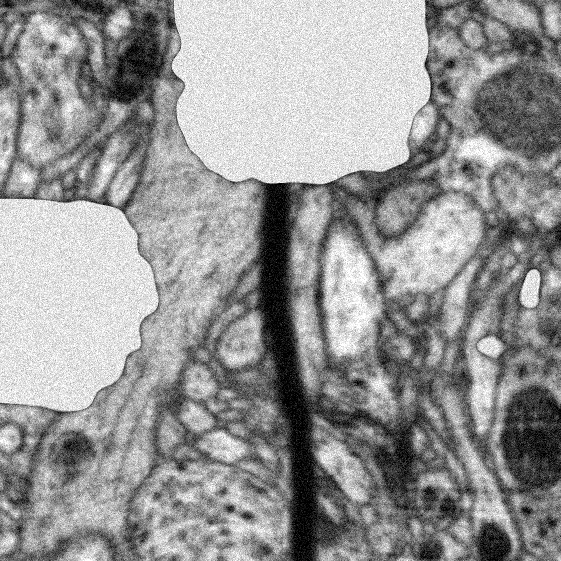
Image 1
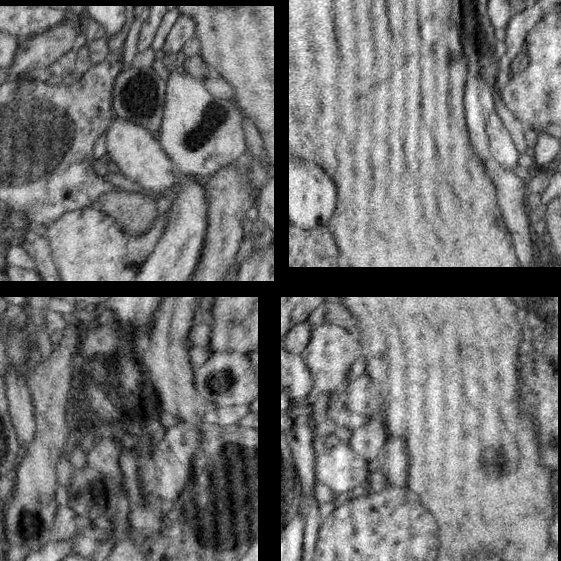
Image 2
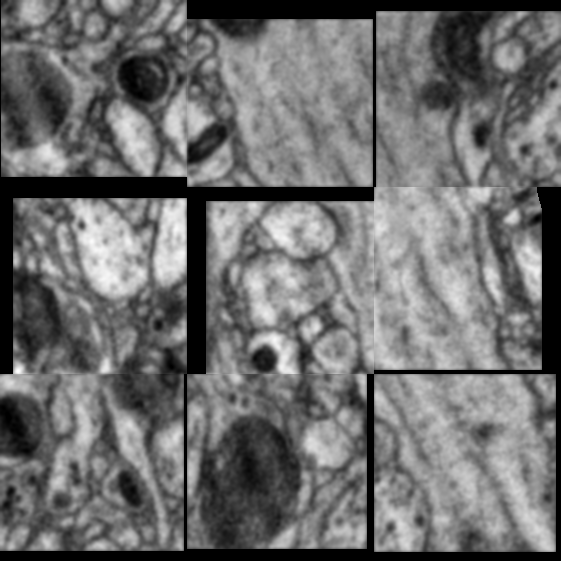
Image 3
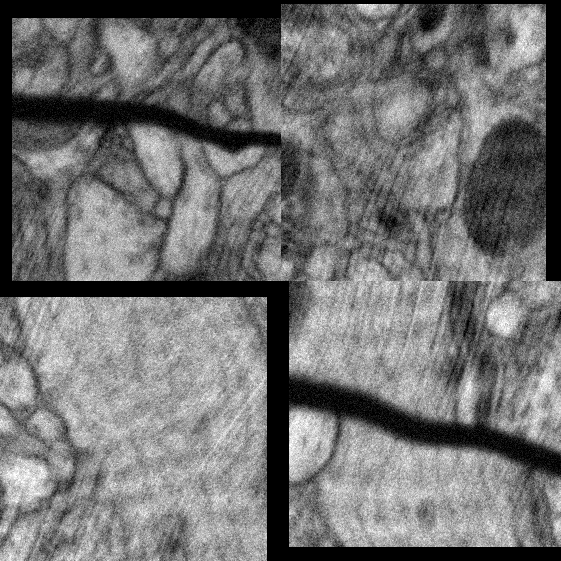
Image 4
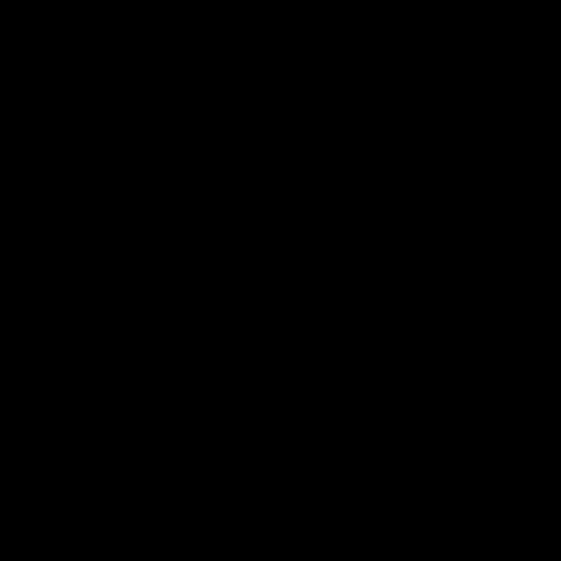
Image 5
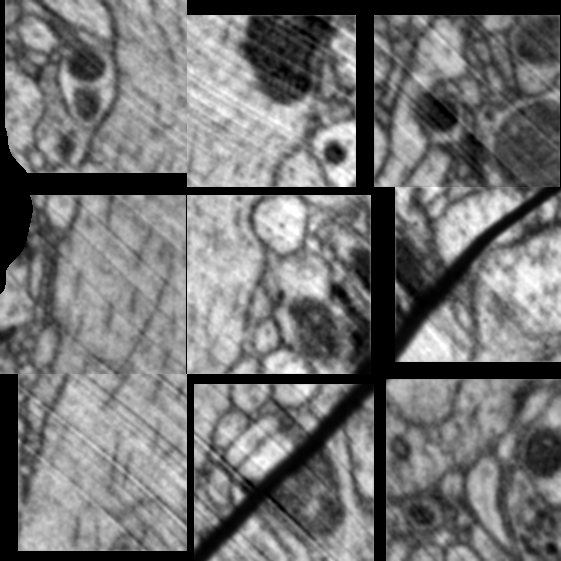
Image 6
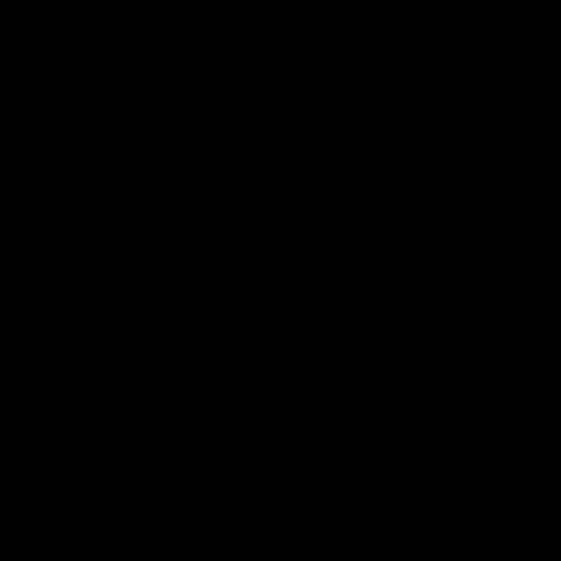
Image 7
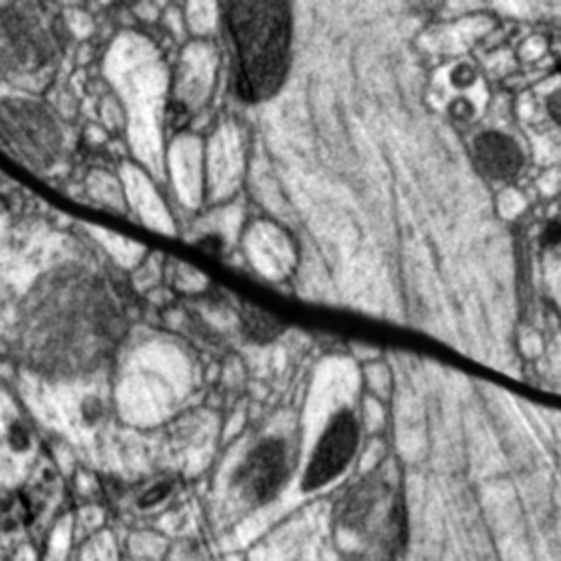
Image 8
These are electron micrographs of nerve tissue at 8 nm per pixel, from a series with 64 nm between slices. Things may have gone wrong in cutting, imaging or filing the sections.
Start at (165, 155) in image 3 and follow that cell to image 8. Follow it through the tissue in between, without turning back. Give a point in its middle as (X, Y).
(135, 68)

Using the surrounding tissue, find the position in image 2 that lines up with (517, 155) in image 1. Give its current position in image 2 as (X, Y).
(26, 182)

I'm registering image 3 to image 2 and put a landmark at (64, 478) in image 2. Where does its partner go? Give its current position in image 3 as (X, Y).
(95, 462)

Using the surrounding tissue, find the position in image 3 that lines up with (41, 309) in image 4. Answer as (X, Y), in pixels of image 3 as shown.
(371, 304)

